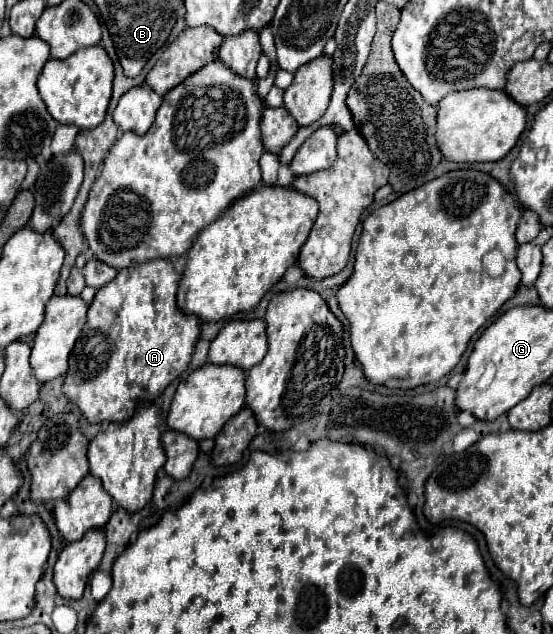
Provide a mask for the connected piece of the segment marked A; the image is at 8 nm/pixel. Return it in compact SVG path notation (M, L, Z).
M152 259L144 265L120 269L110 283L96 291L88 309L88 321L70 355L70 367L64 381L66 397L90 423L130 419L138 401L154 401L188 367L200 337L200 319L176 307L180 277L182 273L174 269L170 259Z

